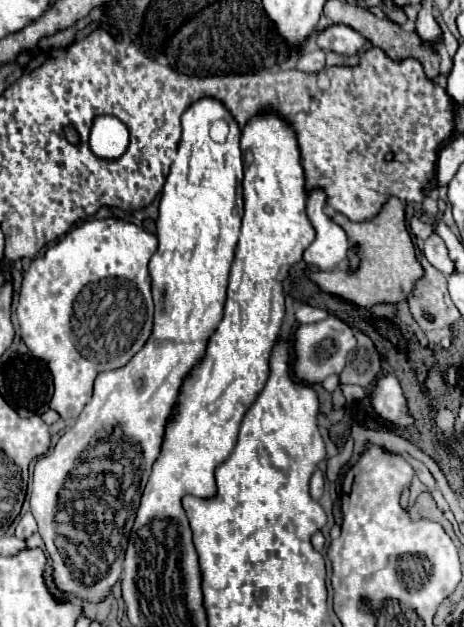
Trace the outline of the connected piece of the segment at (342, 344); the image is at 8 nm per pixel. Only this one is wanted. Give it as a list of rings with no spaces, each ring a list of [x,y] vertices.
[[[326,317],[320,323],[312,323],[306,327],[298,327],[294,335],[294,353],[296,353],[296,363],[294,363],[294,375],[306,383],[306,385],[316,385],[322,383],[328,375],[340,373],[346,363],[346,355],[356,347],[356,337],[352,329],[342,323],[336,317]]]

